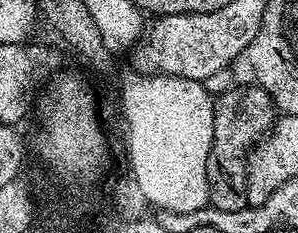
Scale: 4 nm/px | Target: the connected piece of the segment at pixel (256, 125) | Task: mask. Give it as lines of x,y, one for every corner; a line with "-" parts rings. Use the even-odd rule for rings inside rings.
233,87
213,100
213,144
206,169
209,185
208,206
221,210
239,210
246,206
245,177
239,164
251,148
275,122
273,99
261,87

